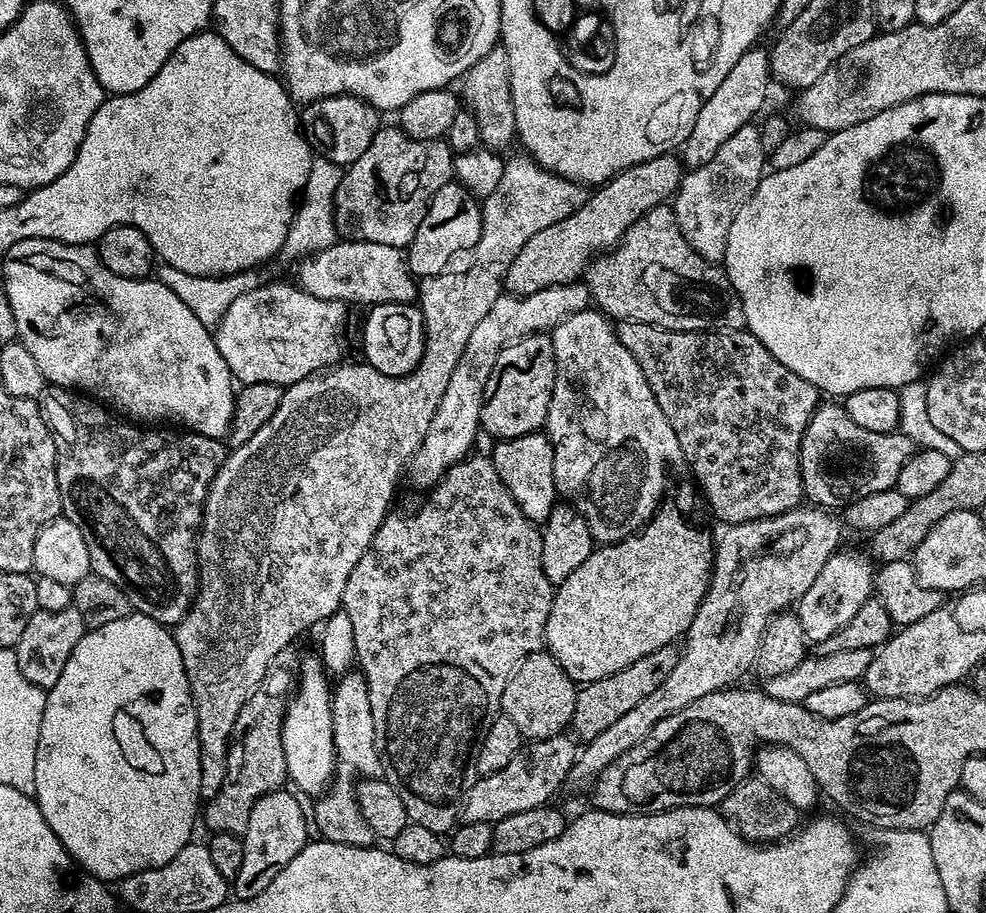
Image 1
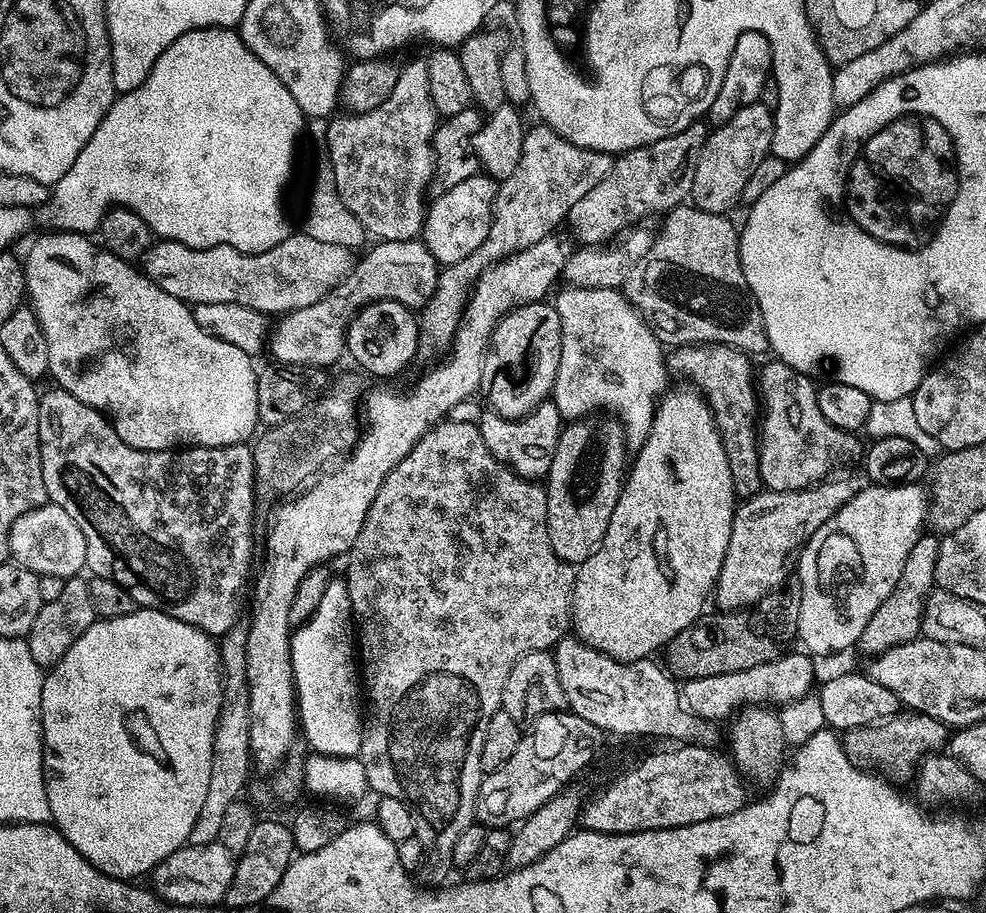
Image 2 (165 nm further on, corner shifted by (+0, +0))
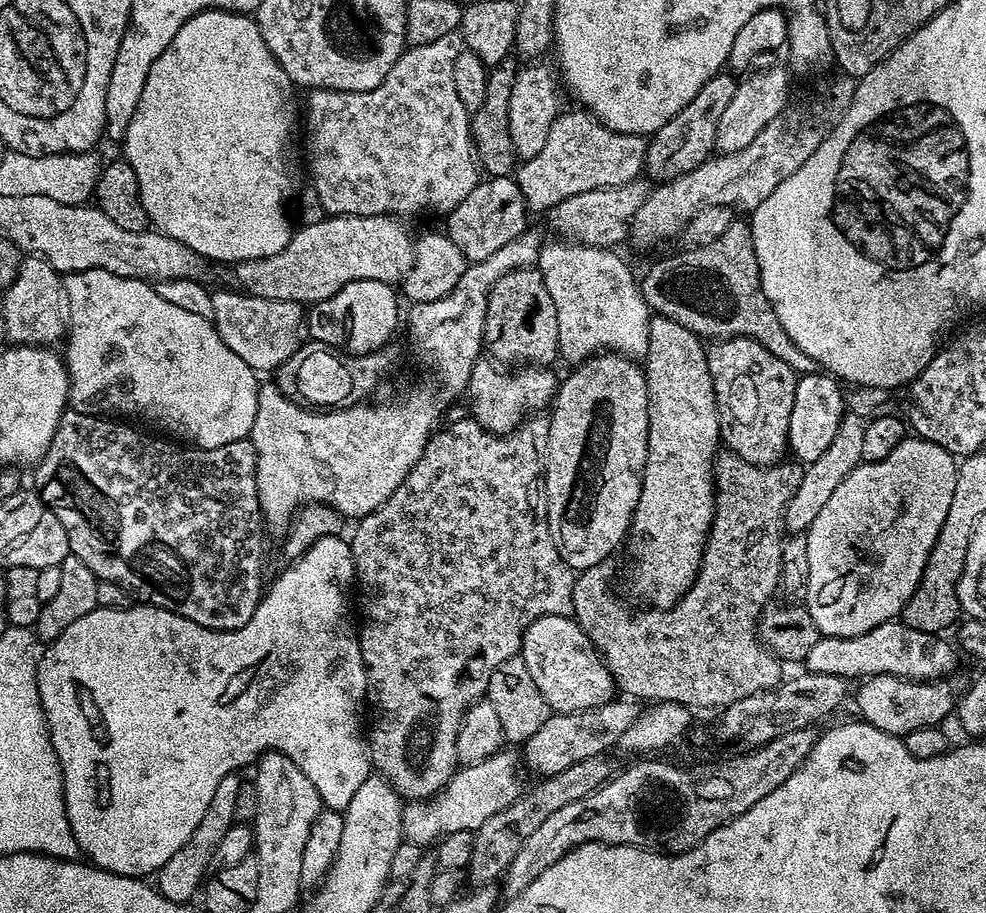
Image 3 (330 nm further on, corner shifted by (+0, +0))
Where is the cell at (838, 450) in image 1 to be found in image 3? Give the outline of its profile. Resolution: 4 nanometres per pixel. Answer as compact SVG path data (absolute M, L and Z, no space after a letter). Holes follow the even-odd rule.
M731 336L728 340L717 340L708 348L710 378L714 382L714 398L720 419L720 438L723 447L738 454L754 466L768 468L781 463L788 452L788 423L794 410L794 390L798 374L786 362L774 358L766 346L745 336Z

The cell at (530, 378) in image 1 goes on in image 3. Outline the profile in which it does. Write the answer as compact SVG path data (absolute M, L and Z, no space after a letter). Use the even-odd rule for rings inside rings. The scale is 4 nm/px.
M539 267L519 268L510 274L502 274L502 278L494 282L486 306L484 348L493 361L504 366L552 366L557 363L560 350L558 314L554 310L554 298L550 298L544 285L544 273Z

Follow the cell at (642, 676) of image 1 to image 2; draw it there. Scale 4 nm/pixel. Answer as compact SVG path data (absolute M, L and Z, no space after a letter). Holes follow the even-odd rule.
M724 610L719 613L717 620L701 618L691 628L682 630L682 634L675 636L666 645L667 671L673 677L685 681L723 672L750 670L750 666L762 666L775 660L778 656L777 637L767 631L765 625L752 614L748 610Z

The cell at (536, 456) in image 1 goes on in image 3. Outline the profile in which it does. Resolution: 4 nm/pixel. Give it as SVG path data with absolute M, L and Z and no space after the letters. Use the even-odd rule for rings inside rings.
M488 358L477 360L474 370L470 370L466 393L467 399L472 399L471 419L499 436L514 431L529 416L543 413L555 400L558 376L552 371L548 366L520 366L509 370Z

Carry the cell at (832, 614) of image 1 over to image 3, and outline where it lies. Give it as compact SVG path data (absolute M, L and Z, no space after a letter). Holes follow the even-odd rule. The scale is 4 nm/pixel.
M905 438L890 454L890 458L882 458L882 462L861 463L846 478L830 498L826 498L826 506L818 510L818 518L807 530L806 562L810 562L810 582L808 583L808 599L806 607L810 618L814 618L814 626L818 626L821 636L837 636L850 638L858 634L866 634L866 630L874 630L874 626L885 624L887 620L895 620L901 615L910 602L914 590L919 586L922 574L926 570L926 562L930 558L930 550L934 550L934 542L938 538L938 530L942 530L942 522L946 522L946 510L950 510L950 498L954 498L954 482L958 467L957 457L950 455L942 446L929 440Z

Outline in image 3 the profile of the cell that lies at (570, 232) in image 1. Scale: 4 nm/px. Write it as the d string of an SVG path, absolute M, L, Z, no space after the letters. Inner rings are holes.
M721 70L666 126L662 126L648 140L648 158L646 161L646 176L652 182L667 182L678 178L684 172L694 170L698 165L704 163L713 155L716 146L716 135L718 134L718 122L726 106L734 98L734 90L738 83L737 77L727 71Z

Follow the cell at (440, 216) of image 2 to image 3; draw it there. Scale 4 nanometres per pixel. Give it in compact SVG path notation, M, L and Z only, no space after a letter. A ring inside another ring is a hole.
M493 176L481 179L480 184L474 186L474 190L470 190L470 194L466 194L466 198L462 198L462 202L458 202L458 206L447 213L446 235L454 242L454 246L458 246L458 250L462 250L468 264L477 264L482 262L482 258L490 258L490 254L498 254L502 246L507 246L524 235L529 227L528 219L530 219L528 205L525 204L524 195L515 179L512 176Z

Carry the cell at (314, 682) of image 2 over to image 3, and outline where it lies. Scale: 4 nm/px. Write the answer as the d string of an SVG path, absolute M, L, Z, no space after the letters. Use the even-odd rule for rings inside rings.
M327 536L314 542L310 550L306 550L287 566L289 568L261 595L260 604L254 610L250 622L241 628L219 632L198 626L198 622L190 622L190 618L182 618L182 614L174 614L165 608L154 608L151 604L137 603L122 610L97 606L93 612L78 618L78 622L62 630L62 634L58 634L58 638L45 647L48 648L45 652L43 649L38 660L38 694L62 770L66 818L81 853L96 867L119 876L137 878L148 878L159 872L162 866L166 866L166 862L170 862L170 858L174 858L174 854L178 854L178 850L182 850L182 846L186 846L186 838L190 838L190 834L194 834L194 829L198 827L198 822L202 822L202 814L206 814L206 809L210 807L218 782L239 773L239 768L244 768L247 764L248 767L255 765L266 752L283 752L290 757L298 770L302 770L302 774L314 782L314 790L318 790L321 805L334 812L343 813L350 806L350 798L354 798L358 786L366 782L370 774L370 753L366 724L365 721L364 724L360 721L360 715L363 712L365 715L366 712L368 675L362 662L354 612L352 620L352 612L348 609L348 591L351 588L353 591L356 580L352 545L340 536Z

